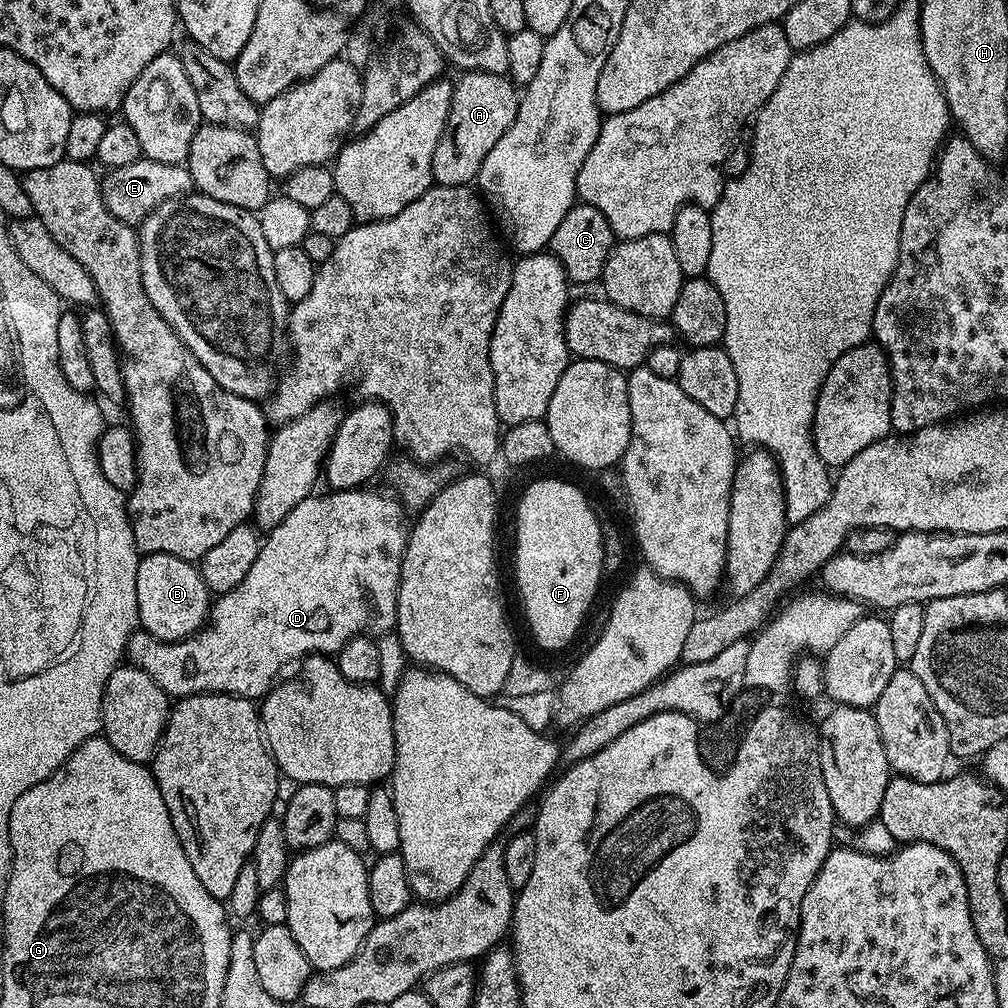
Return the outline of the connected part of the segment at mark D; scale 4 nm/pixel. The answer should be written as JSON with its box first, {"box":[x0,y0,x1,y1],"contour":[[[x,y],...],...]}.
{"box":[126,486,409,702],"contour":[[[372,486],[325,491],[325,496],[307,496],[278,526],[267,529],[258,558],[246,578],[234,590],[215,597],[210,615],[200,631],[184,640],[156,640],[148,632],[132,633],[126,660],[133,668],[146,670],[170,698],[224,692],[256,702],[268,695],[280,671],[291,660],[335,654],[355,636],[379,638],[396,626],[398,590],[404,547],[409,529],[404,528],[405,509],[395,495],[375,492]]]}

